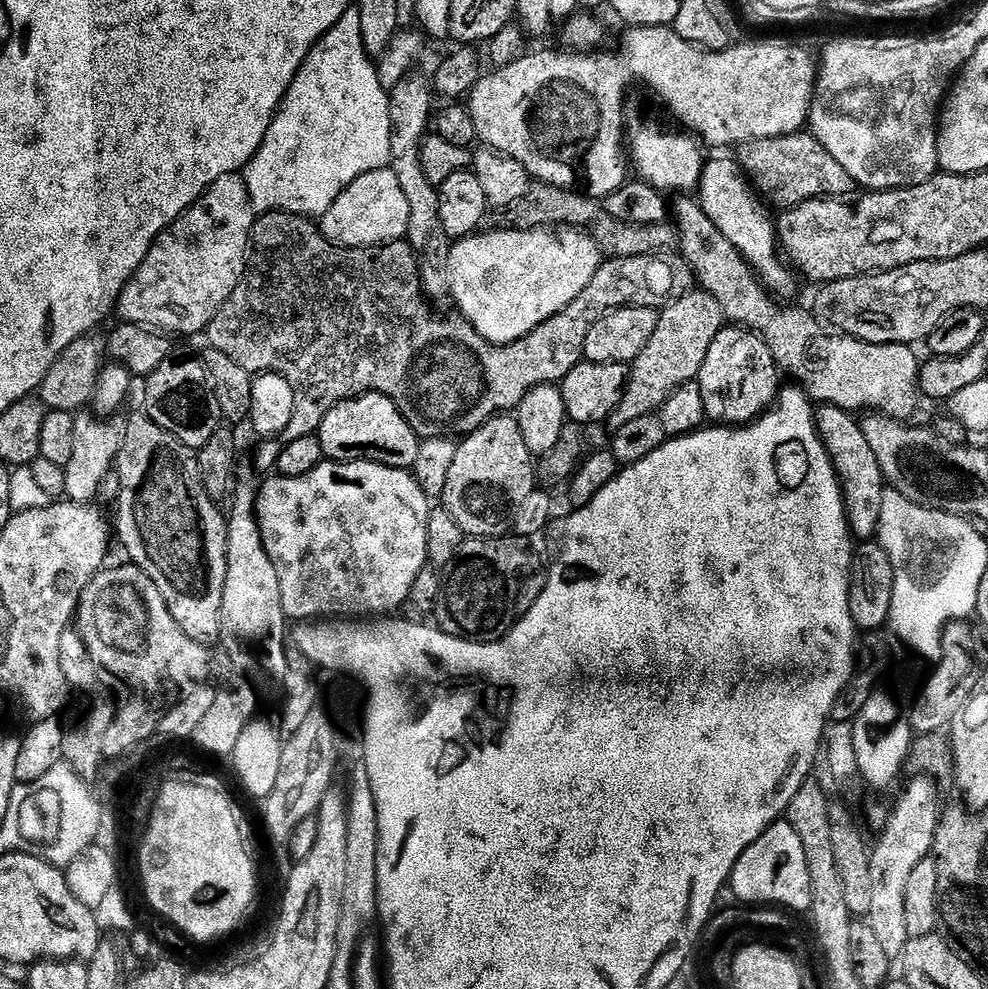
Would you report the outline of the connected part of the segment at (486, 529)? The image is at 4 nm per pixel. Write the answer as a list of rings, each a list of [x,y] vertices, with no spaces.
[[[512,414],[493,416],[491,420],[479,425],[476,433],[459,445],[457,457],[454,458],[453,469],[450,470],[449,484],[442,495],[443,507],[455,520],[461,533],[469,532],[472,538],[500,538],[504,532],[513,527],[516,512],[532,492],[538,488],[538,464],[530,446],[526,446],[526,438],[520,429],[519,419]]]

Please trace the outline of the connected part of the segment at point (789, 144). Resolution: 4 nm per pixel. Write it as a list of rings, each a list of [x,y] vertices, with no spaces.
[[[801,130],[773,140],[757,140],[749,148],[752,149],[748,152],[747,171],[760,196],[772,204],[785,204],[785,209],[791,210],[807,200],[844,198],[851,193],[848,191],[852,188],[853,173],[829,154],[811,131]]]

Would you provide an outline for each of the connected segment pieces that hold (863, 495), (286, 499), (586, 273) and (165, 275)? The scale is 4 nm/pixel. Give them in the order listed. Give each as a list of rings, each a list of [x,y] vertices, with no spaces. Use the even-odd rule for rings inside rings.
[[[834,404],[821,405],[818,412],[839,412],[844,420],[836,420],[840,424],[840,432],[836,432],[836,446],[833,448],[834,463],[837,475],[842,481],[842,487],[847,499],[855,498],[852,504],[850,516],[853,521],[858,520],[862,526],[863,539],[871,539],[879,531],[881,513],[888,502],[888,488],[878,458],[874,455],[874,449],[862,433],[860,420],[851,412],[846,411]],[[844,424],[848,424],[848,432],[844,432]]]
[[[350,460],[347,462],[325,462],[318,465],[314,470],[310,470],[310,474],[302,474],[301,476],[282,476],[276,474],[273,477],[273,480],[268,480],[261,486],[260,501],[256,500],[254,507],[255,514],[259,519],[265,550],[280,572],[282,602],[284,603],[284,612],[288,618],[291,618],[293,621],[296,619],[296,622],[312,622],[317,618],[384,618],[389,614],[395,613],[392,612],[395,608],[400,608],[403,604],[407,605],[409,603],[414,582],[418,578],[420,571],[426,567],[430,560],[428,554],[428,524],[430,521],[430,507],[428,508],[428,502],[430,502],[430,496],[424,485],[421,484],[421,481],[411,471],[402,468],[392,468],[389,464],[376,464],[373,460]]]
[[[511,226],[505,229],[505,232],[488,232],[485,236],[466,236],[451,245],[451,267],[456,268],[456,300],[460,303],[459,311],[492,344],[513,344],[515,340],[529,336],[551,316],[569,308],[588,289],[592,280],[596,279],[596,272],[602,263],[601,245],[596,245],[587,231],[564,230],[561,231],[564,232],[561,236],[555,236],[555,231],[543,228],[533,228],[531,232],[523,232],[520,228]]]
[[[243,175],[223,176],[212,184],[152,247],[120,298],[119,315],[124,315],[123,319],[129,324],[147,325],[153,329],[167,330],[169,333],[203,333],[211,321],[217,319],[222,307],[232,299],[245,279],[244,267],[247,264],[249,267],[250,264],[248,243],[253,243],[254,225],[258,220],[257,213],[252,213],[252,204],[254,205],[254,200],[248,191],[248,181]]]

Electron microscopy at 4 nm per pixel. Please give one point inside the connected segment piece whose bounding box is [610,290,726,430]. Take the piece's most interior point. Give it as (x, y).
(688, 327)

